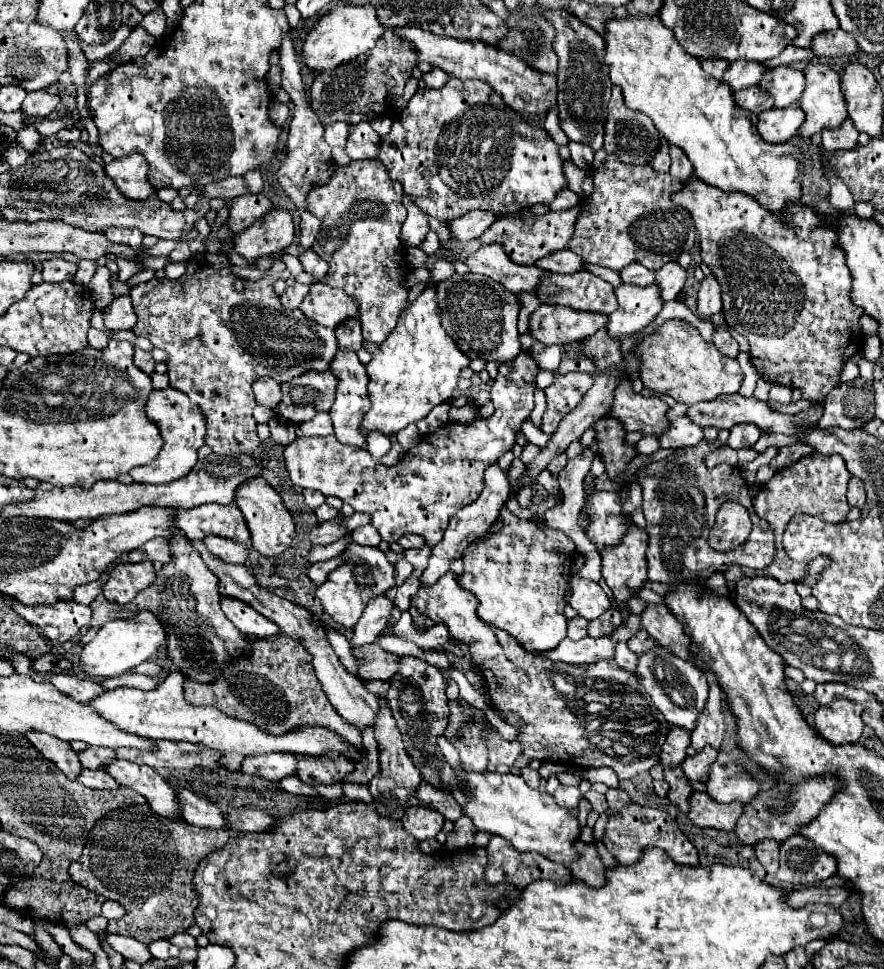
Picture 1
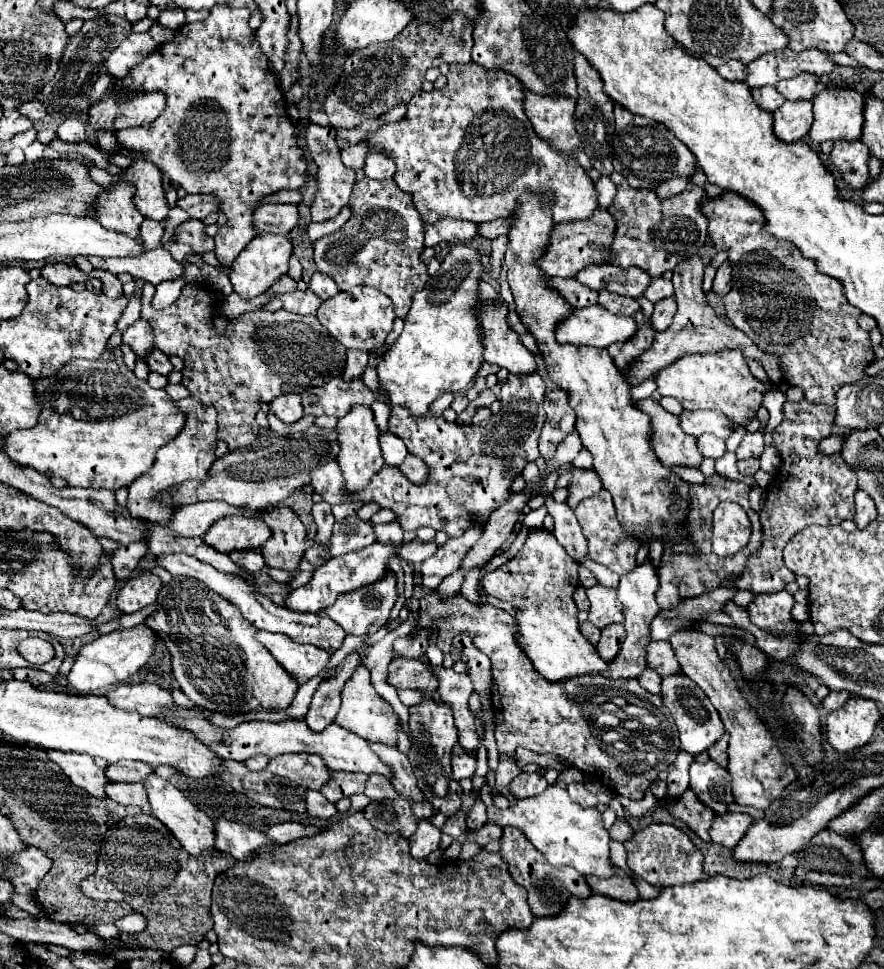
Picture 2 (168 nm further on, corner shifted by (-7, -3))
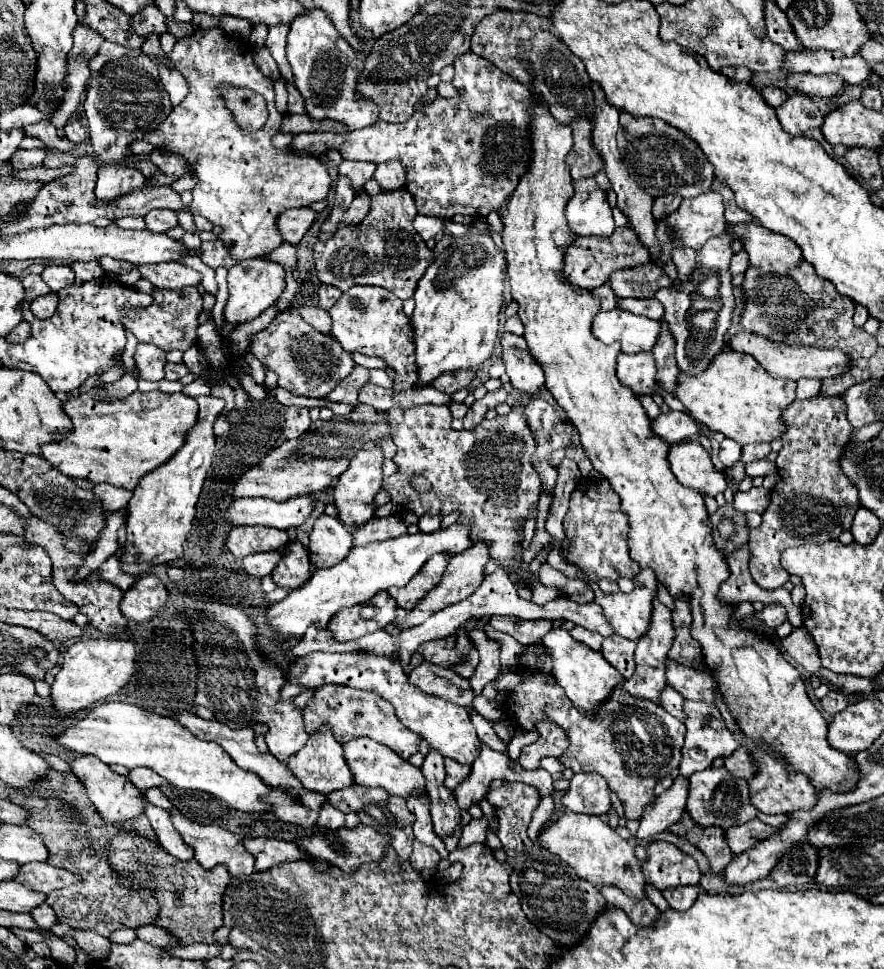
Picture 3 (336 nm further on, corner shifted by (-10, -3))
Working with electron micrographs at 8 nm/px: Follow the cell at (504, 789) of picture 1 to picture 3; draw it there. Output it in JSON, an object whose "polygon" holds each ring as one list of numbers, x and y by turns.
{"polygon":[[569,808,563,810,563,814,547,822,539,834,537,834,537,844,553,854,557,854,563,862,567,862,583,880,591,882,593,886,603,886,603,884,613,884,621,888,629,896,645,896,643,886,645,878,641,872,641,862,637,860,631,844,623,840,609,824,601,822,599,816,585,816,585,814,575,814]]}

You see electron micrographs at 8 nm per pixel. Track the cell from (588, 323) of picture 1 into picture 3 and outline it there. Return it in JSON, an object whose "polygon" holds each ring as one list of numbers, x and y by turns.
{"polygon":[[601,310,593,320,595,338,605,344,619,342,625,354,651,350,655,346,659,328,661,326,657,320,635,316,625,310]]}

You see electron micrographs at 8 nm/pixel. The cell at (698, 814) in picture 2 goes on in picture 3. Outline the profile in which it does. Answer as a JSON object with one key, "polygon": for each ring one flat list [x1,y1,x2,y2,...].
{"polygon":[[683,814,679,818,679,822,675,822,669,830,675,832,675,834,685,836,691,844,695,844,709,858,709,862,713,866,713,872,723,872,725,866,733,858,729,846,725,844,723,830,719,830,717,826,703,828,697,822,691,822,691,818,687,814]]}

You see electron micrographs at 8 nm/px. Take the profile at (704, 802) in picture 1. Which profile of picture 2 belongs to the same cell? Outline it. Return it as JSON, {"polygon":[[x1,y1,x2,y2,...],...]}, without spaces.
{"polygon":[[724,814,716,816,712,828,710,828,710,838,716,844,722,844,724,848,732,850,748,832,748,828,754,824,754,818,748,814]]}

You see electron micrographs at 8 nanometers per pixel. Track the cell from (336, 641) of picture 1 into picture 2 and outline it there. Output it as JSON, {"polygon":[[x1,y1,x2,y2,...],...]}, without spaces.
{"polygon":[[359,667,355,670,352,678,344,684,340,698,342,698,342,706,336,714,338,726,360,734,368,742,380,742,380,744,386,744,386,746,398,744,398,738,396,738,398,736,398,716,394,714,392,706,376,694,376,690,370,682,370,672,366,668]]}

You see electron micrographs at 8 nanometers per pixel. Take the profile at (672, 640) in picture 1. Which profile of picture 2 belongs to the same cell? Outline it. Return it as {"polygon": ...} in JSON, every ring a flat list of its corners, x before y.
{"polygon":[[678,630,670,638,670,644,682,666,682,672,706,692,706,696,718,710,726,732,730,734,727,750,728,760,730,760,728,772,732,776,732,790,734,790,736,802,742,806,754,806,760,810,768,810,772,800,780,798,784,788,790,782,794,782,796,778,794,766,784,760,780,748,772,740,764,722,758,718,756,710,748,706,748,702,744,700,728,666,718,658,712,636,702,634,698,630]]}

